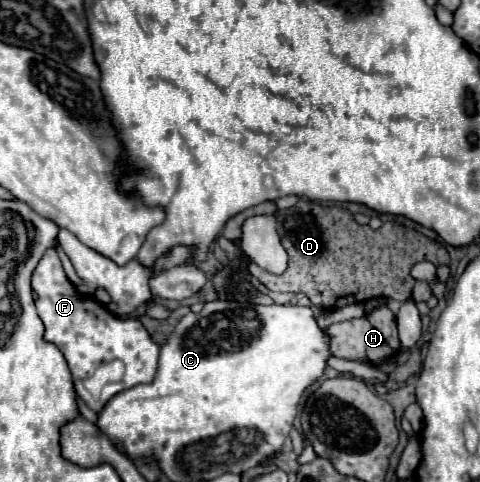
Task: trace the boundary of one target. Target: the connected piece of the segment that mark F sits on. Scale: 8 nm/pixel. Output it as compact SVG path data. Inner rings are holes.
M50 247L40 259L40 263L36 265L32 273L32 289L36 293L38 315L46 329L44 339L48 343L54 343L62 351L70 367L72 379L76 383L76 393L84 399L84 403L92 411L98 413L108 403L108 399L118 391L154 381L158 371L158 353L160 353L158 343L154 343L154 339L138 319L118 317L112 311L108 311L106 305L98 303L94 297L82 295L66 277L56 249ZM114 359L120 359L126 365L124 377L116 383L108 383L106 389L102 389L102 397L98 401L92 401L92 395L82 385L84 379L88 379L96 371L96 367Z

